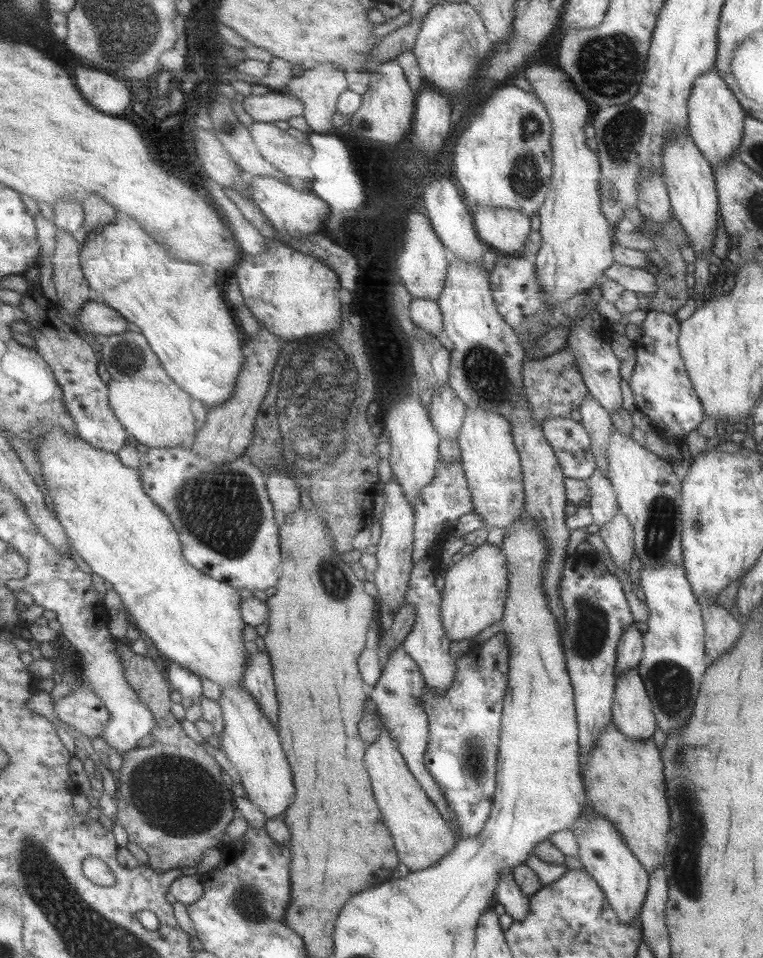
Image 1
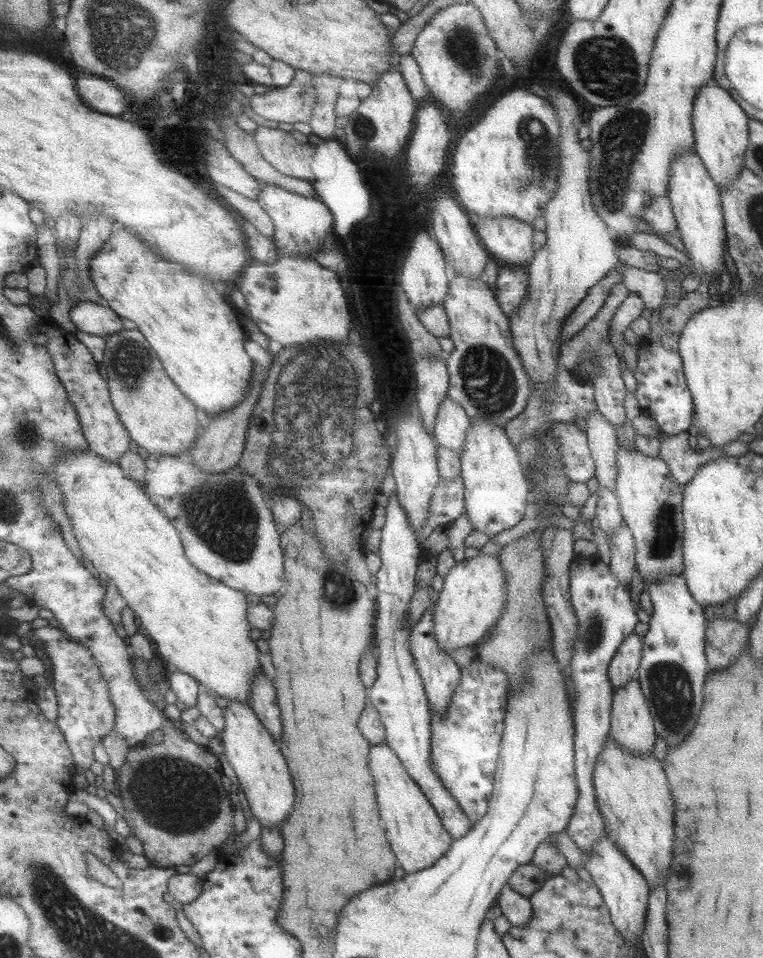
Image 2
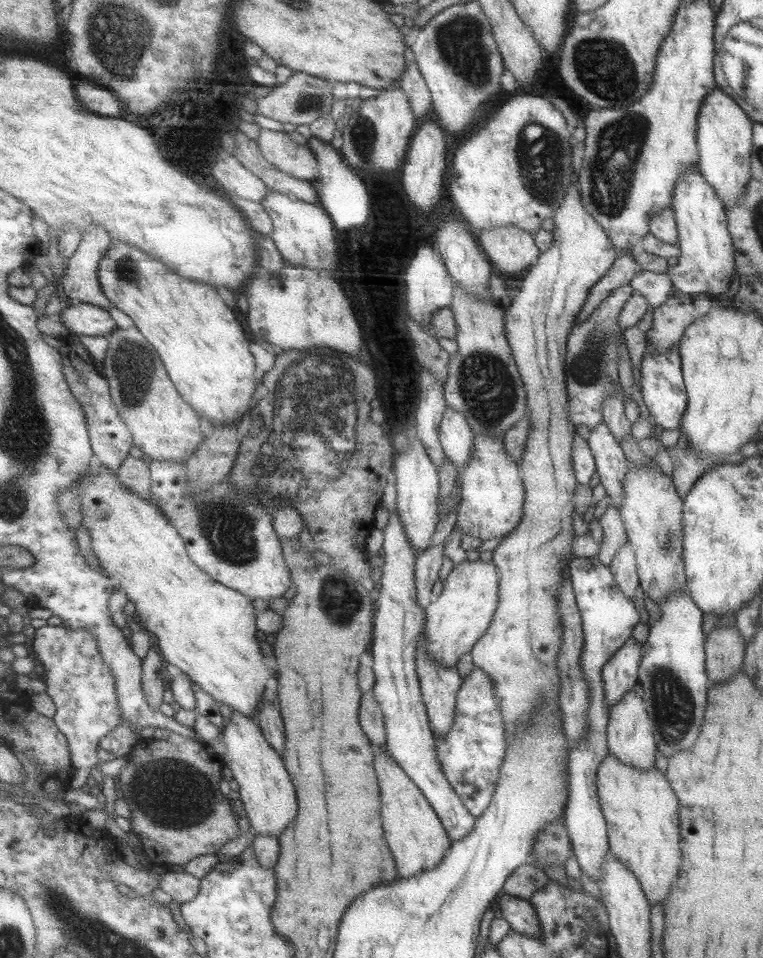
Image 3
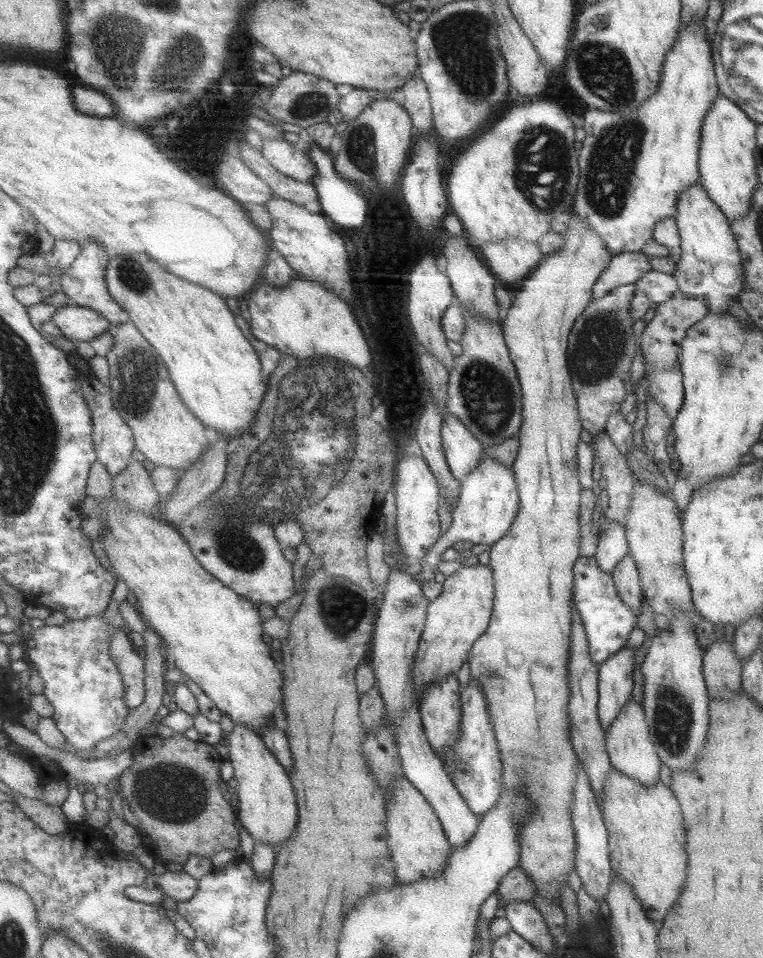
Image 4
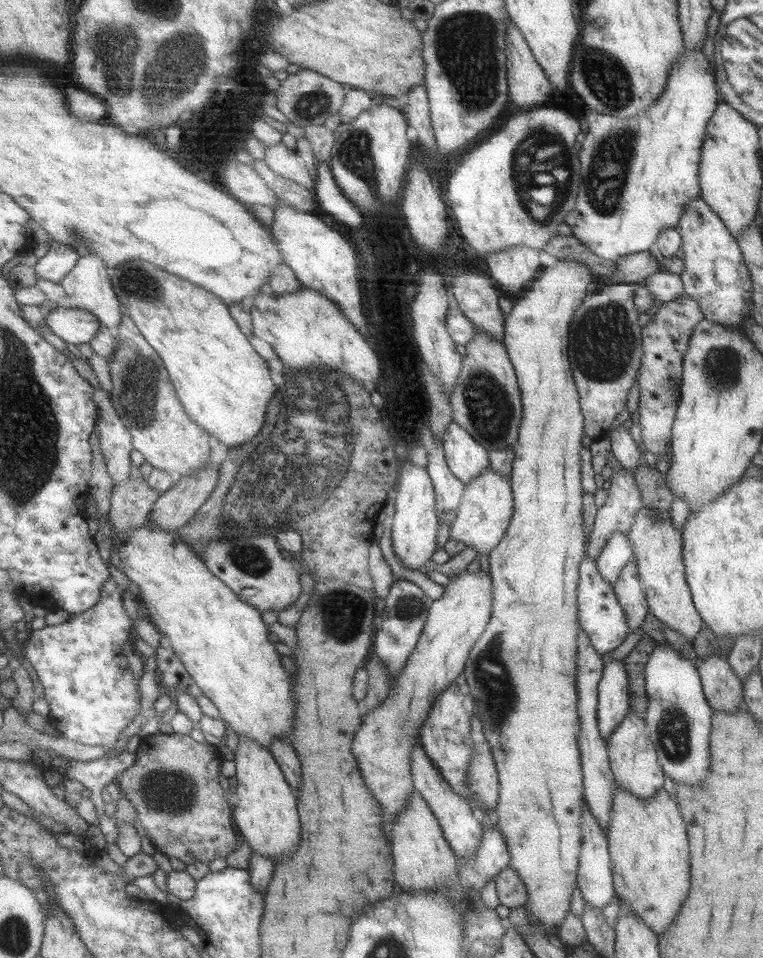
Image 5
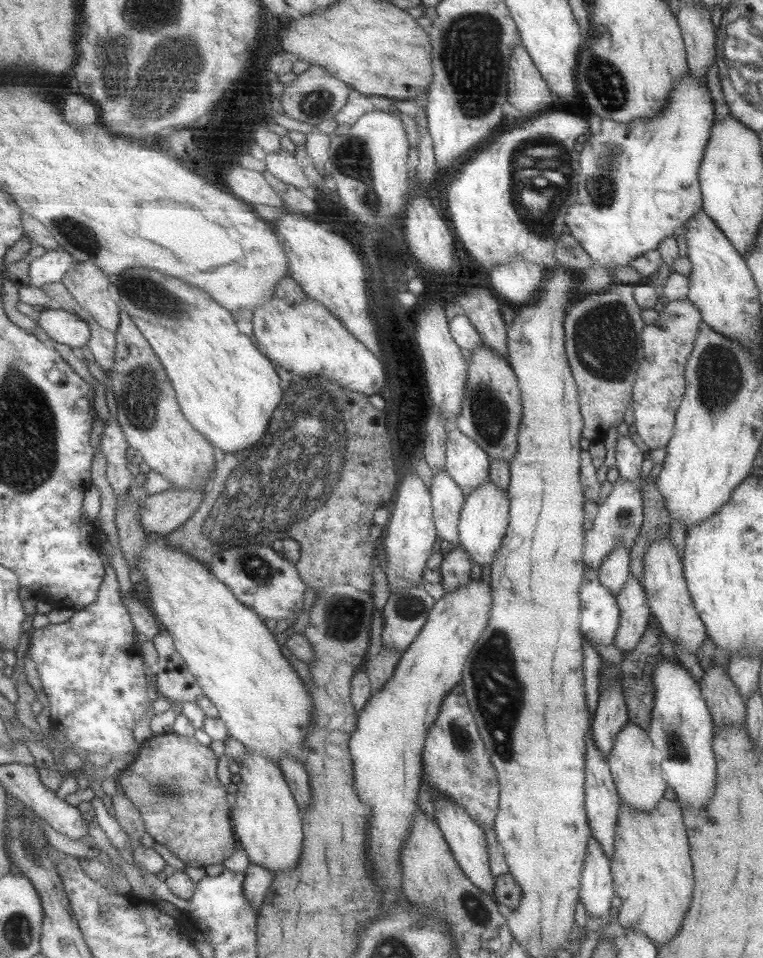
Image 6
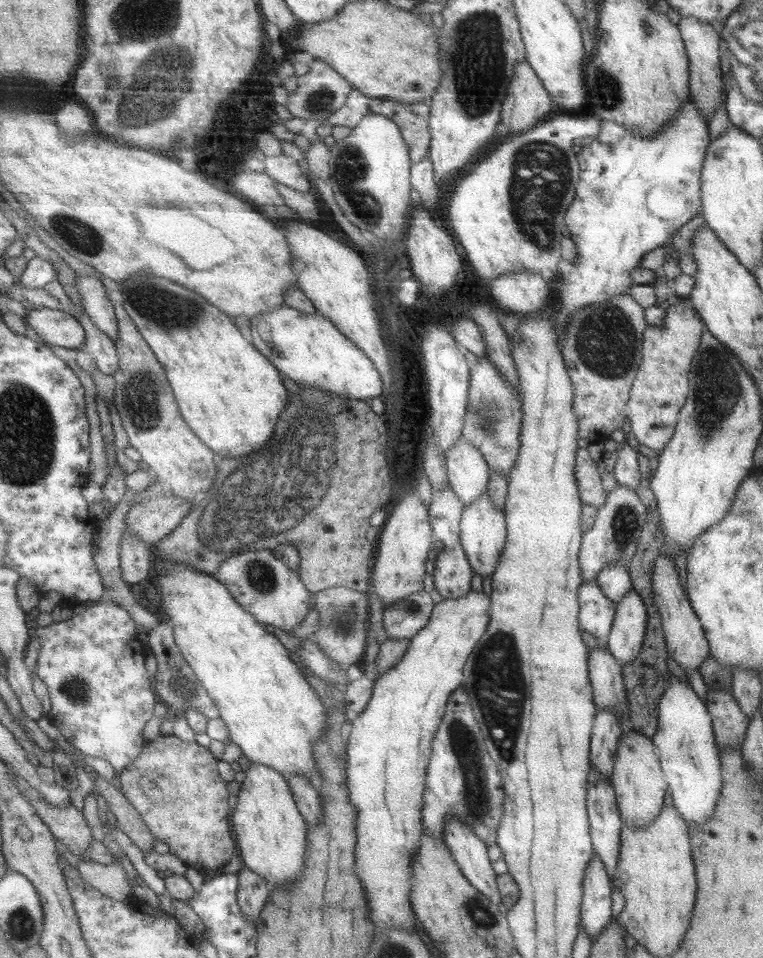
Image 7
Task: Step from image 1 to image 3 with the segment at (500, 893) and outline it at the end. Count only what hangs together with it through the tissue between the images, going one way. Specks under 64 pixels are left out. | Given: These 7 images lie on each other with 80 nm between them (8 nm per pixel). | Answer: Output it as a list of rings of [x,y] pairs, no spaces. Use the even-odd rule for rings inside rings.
[[[500,894],[496,907],[501,912],[510,930],[535,939],[541,933],[540,922],[531,903],[523,899]]]

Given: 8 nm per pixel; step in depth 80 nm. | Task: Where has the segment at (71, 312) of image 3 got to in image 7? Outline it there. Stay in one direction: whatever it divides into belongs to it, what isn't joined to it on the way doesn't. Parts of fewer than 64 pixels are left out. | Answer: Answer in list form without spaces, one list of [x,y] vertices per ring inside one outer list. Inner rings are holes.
[[[34,308],[25,314],[24,322],[48,345],[75,350],[85,347],[86,330],[80,320],[65,309]]]

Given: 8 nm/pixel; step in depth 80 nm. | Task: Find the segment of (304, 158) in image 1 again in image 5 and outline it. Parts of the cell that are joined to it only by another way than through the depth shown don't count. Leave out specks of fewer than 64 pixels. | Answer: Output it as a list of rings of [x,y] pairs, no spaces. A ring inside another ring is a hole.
[[[283,143],[269,146],[265,150],[265,159],[267,164],[277,171],[277,174],[294,180],[305,188],[315,190],[317,180],[313,179],[311,172],[305,167],[295,150],[290,150]]]

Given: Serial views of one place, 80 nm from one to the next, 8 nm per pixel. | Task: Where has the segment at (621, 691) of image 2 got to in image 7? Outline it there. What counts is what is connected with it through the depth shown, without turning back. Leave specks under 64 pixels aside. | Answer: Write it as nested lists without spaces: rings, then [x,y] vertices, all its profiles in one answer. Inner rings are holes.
[[[637,730],[623,734],[616,748],[610,783],[615,793],[615,802],[622,824],[643,828],[651,824],[663,806],[667,783],[660,769],[660,762],[653,752],[654,744],[650,738]]]

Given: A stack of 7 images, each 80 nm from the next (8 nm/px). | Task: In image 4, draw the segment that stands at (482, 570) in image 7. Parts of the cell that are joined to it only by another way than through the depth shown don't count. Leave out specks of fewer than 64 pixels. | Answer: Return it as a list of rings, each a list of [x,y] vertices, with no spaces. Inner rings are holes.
[[[483,455],[481,464],[469,475],[463,486],[456,509],[451,514],[453,517],[452,525],[437,541],[437,544],[434,544],[430,554],[421,560],[423,569],[419,574],[426,580],[435,580],[434,574],[438,572],[437,566],[439,566],[443,552],[449,550],[455,542],[467,540],[472,544],[489,544],[492,546],[504,537],[514,524],[519,498],[517,481],[511,468],[504,468],[489,456]]]

